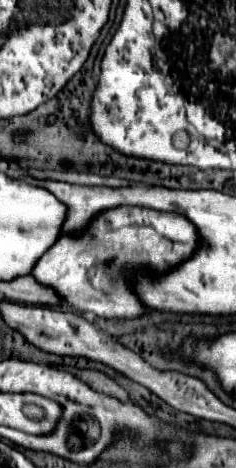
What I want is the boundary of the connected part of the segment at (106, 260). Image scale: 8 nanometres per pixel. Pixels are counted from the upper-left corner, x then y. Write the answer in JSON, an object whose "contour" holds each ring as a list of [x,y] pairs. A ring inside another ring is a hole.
{"contour":[[[117,206],[105,212],[99,212],[97,216],[93,216],[89,224],[91,226],[87,230],[65,232],[35,264],[33,276],[37,276],[41,284],[55,288],[55,292],[75,310],[93,312],[95,316],[107,318],[107,320],[113,320],[113,318],[133,320],[137,316],[147,314],[145,304],[141,304],[141,300],[137,300],[137,296],[133,296],[133,292],[129,292],[129,288],[125,288],[125,284],[117,280],[121,272],[127,272],[129,268],[135,268],[135,266],[149,268],[149,272],[171,272],[175,264],[189,260],[189,256],[193,256],[193,252],[201,244],[201,236],[197,228],[191,224],[191,220],[173,212],[159,212],[159,210],[137,208],[137,206]]]}

